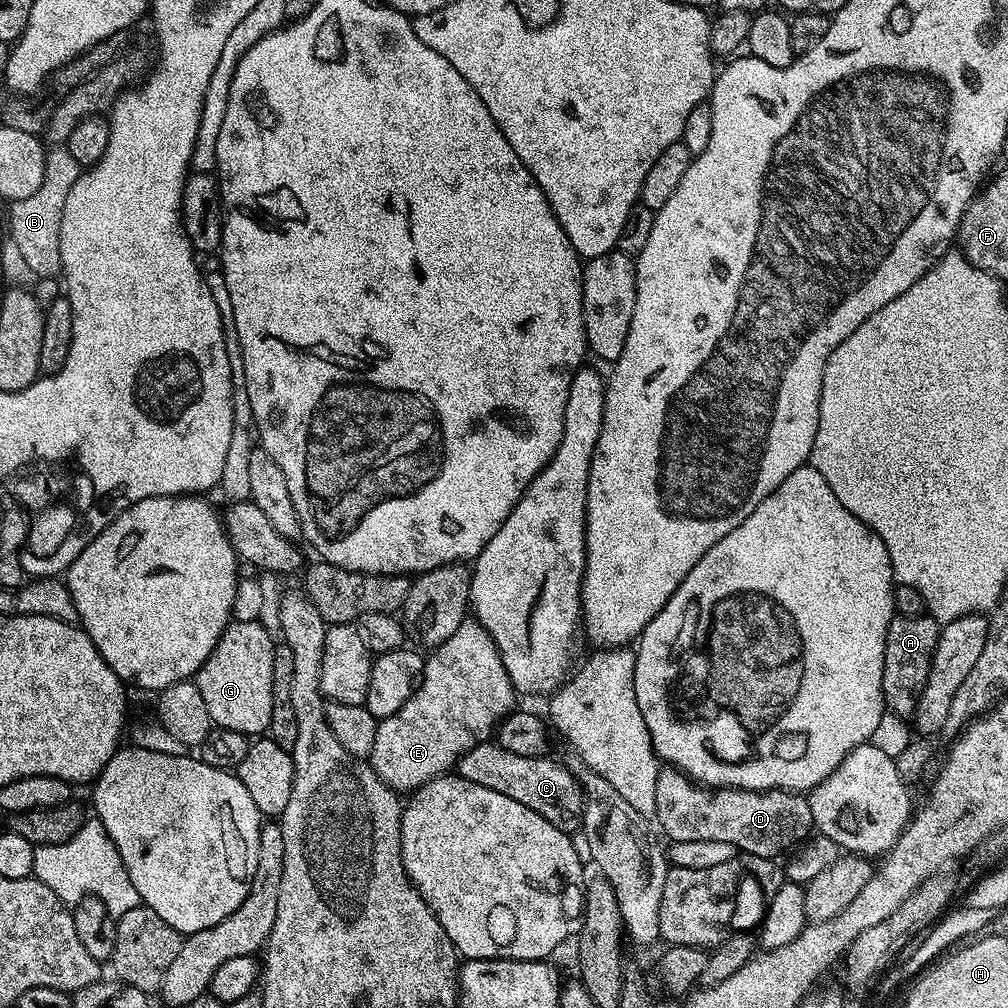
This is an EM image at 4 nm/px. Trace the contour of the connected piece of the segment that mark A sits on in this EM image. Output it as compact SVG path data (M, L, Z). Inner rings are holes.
M929 614L893 615L890 626L886 630L882 662L882 694L887 711L905 718L915 717L916 707L922 698L922 690L926 686L926 678L930 674L930 662L938 646L941 627L942 624Z

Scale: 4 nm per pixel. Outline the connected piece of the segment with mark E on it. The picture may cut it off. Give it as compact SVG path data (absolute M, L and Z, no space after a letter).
M466 618L458 626L458 630L454 630L454 634L450 634L450 638L446 638L446 642L442 642L437 648L431 649L427 653L424 670L420 673L420 678L412 697L406 702L406 706L402 706L402 710L398 710L398 714L394 714L390 718L379 721L374 734L374 750L370 757L372 768L376 771L376 777L382 782L386 782L396 793L411 794L417 788L422 787L427 780L433 780L436 776L443 776L449 770L457 767L458 761L464 753L469 752L475 744L481 743L482 737L488 738L493 735L494 729L497 727L498 721L513 711L512 696L514 697L514 689L506 666L502 666L502 658L498 654L498 650L494 646L494 642L490 638L490 634L479 624L475 618Z

